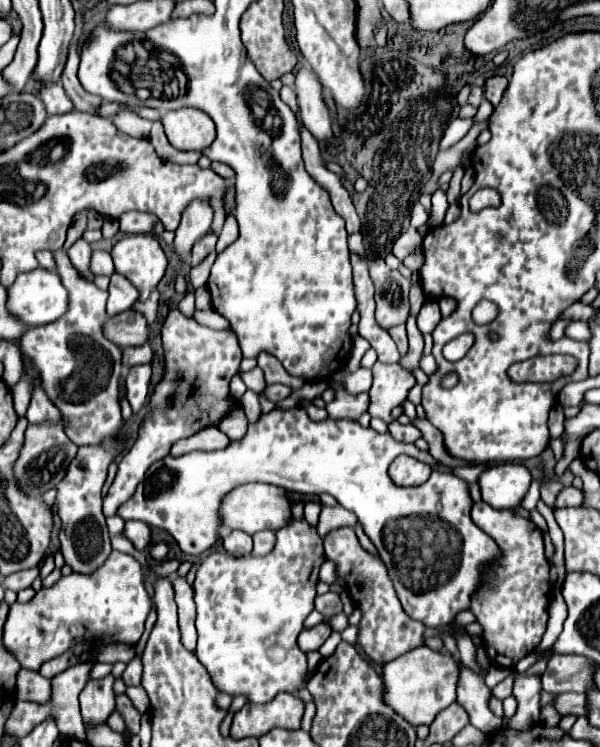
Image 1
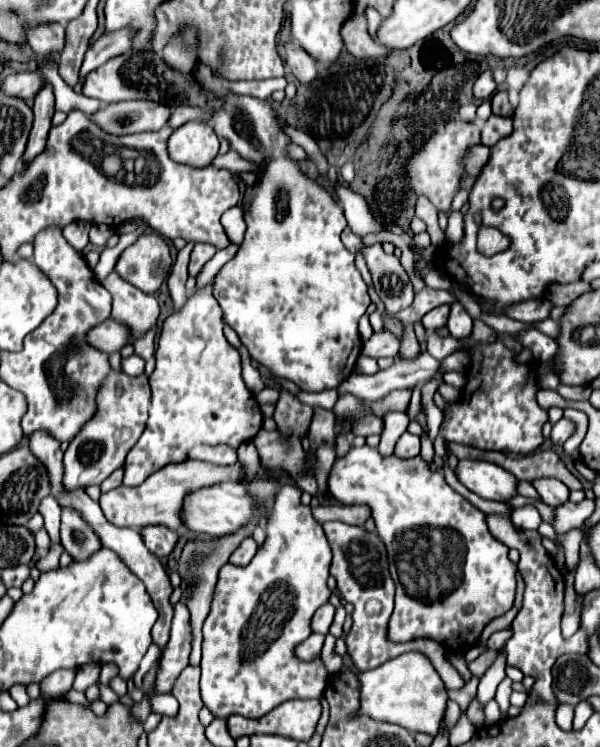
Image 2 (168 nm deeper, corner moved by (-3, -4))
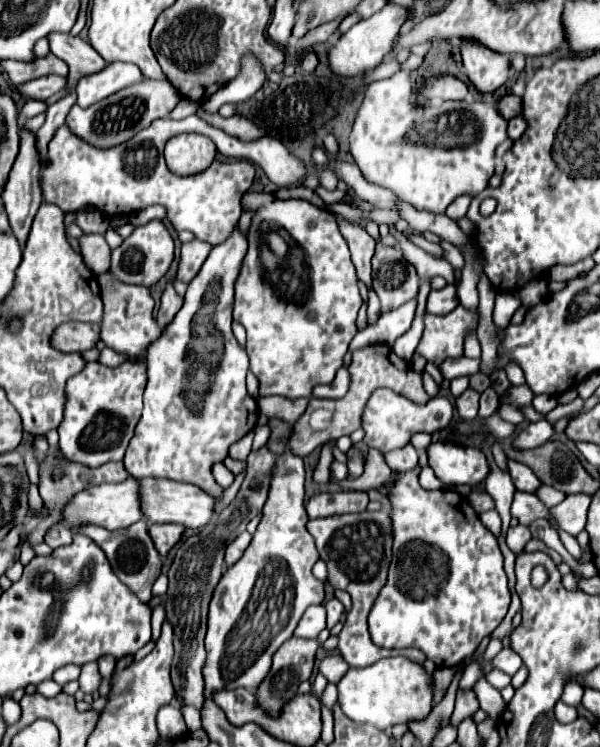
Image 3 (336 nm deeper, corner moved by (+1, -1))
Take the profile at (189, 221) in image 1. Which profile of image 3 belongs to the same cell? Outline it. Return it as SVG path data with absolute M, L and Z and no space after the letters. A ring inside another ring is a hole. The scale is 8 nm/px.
M168 283L164 295L162 295L162 303L160 303L160 309L158 309L158 315L156 315L156 321L158 321L158 327L164 329L174 317L176 313L182 309L182 297L176 295L174 287Z

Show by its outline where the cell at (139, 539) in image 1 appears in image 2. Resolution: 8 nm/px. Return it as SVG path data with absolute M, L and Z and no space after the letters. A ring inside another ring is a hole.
M144 526L140 534L142 534L146 548L158 558L168 556L178 540L178 534L166 526Z

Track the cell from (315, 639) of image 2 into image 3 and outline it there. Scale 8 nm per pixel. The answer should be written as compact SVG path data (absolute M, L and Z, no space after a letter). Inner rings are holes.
M292 637L288 639L276 653L272 659L272 667L266 675L266 679L258 685L256 689L256 705L266 711L270 717L278 717L282 707L298 693L298 685L302 681L308 681L312 671L314 671L314 655L318 649L318 641L316 639L298 639Z

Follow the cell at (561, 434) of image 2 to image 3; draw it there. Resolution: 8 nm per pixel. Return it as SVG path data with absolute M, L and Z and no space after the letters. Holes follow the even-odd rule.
M540 419L536 423L530 423L526 429L522 429L514 437L512 447L514 449L536 449L536 447L542 447L548 439L552 439L552 435L554 435L552 423Z

